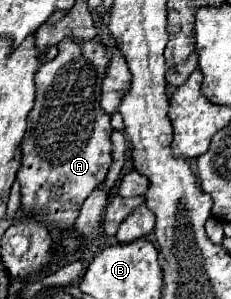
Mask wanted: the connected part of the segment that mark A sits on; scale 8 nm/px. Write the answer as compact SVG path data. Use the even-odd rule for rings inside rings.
M68 38L62 40L58 48L58 56L52 62L44 62L36 74L36 104L28 114L28 130L22 140L22 166L18 170L18 182L22 184L22 212L26 216L42 212L44 218L48 214L54 224L70 230L86 196L106 178L106 172L112 164L110 116L100 108L102 80L106 76L106 68L112 56L108 54L106 46L96 38L86 42L76 42L74 38ZM50 200L58 204L58 210L50 212Z

